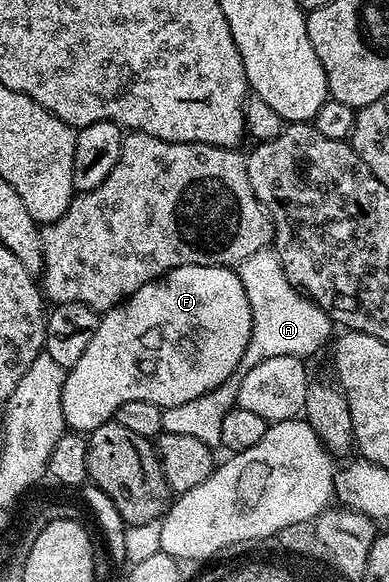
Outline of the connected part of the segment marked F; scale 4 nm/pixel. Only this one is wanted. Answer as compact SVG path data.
M181 265L177 269L173 269L169 273L165 273L161 278L154 279L152 283L141 285L141 289L137 289L131 296L129 296L129 298L123 300L120 306L113 307L109 311L102 312L99 324L97 325L97 333L93 333L93 341L89 341L89 345L85 349L85 353L81 353L81 358L77 361L77 365L70 367L64 377L64 389L61 393L61 409L64 411L64 421L66 426L75 433L89 433L93 429L100 427L103 423L112 422L115 418L115 414L117 413L117 409L121 409L121 405L125 405L125 401L153 401L153 405L166 409L177 406L178 403L181 402L181 397L194 397L197 395L202 395L205 390L205 384L203 384L203 382L205 382L206 379L215 379L214 381L227 381L232 378L231 374L233 374L235 370L237 370L236 372L240 370L243 362L243 354L245 353L245 349L249 345L250 340L251 310L249 309L249 297L245 297L245 285L241 285L238 270L229 267L210 267L209 265Z

